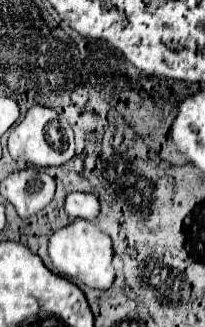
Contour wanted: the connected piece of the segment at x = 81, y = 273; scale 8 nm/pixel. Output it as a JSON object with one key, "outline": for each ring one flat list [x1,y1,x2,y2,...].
{"outline":[[74,220,72,224,56,230,48,242,48,254,60,276,76,278,96,290,108,290,114,282,112,240,104,232,100,232,92,222]]}

